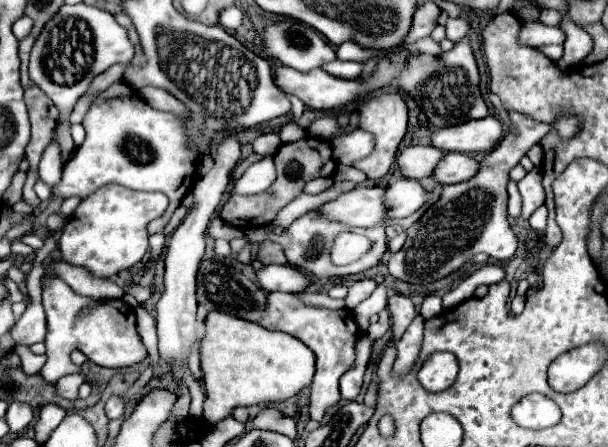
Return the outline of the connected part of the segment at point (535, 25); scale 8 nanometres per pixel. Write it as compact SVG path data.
M529 20L521 26L519 42L539 48L539 46L551 46L551 44L563 44L565 36L559 26L545 26L539 20Z

